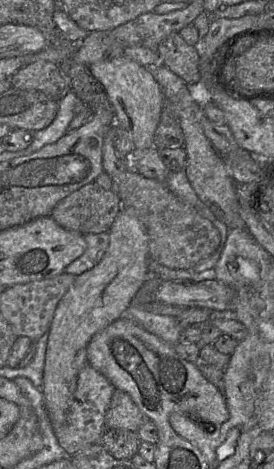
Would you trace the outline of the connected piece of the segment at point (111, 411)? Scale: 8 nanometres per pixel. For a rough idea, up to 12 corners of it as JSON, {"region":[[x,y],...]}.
{"region":[[116,389],[106,429],[138,429],[150,421],[129,394]]}

